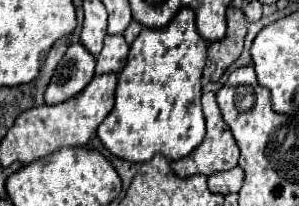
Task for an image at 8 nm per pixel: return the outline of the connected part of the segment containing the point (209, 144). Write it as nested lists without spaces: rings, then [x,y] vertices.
[[[215,93],[203,95],[203,113],[207,119],[207,135],[203,143],[179,161],[171,161],[171,169],[179,177],[191,175],[213,175],[219,171],[229,171],[237,165],[239,147],[227,129]]]

